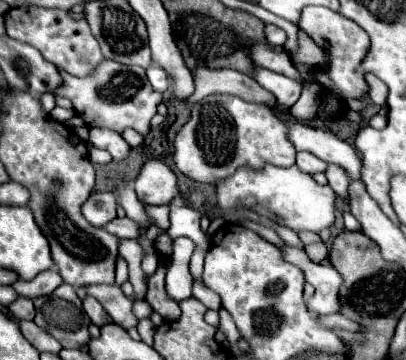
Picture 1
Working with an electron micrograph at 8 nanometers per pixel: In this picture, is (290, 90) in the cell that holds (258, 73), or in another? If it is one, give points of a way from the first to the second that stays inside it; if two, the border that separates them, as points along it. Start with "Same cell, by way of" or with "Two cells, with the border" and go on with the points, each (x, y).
Same cell, by way of (274, 80)

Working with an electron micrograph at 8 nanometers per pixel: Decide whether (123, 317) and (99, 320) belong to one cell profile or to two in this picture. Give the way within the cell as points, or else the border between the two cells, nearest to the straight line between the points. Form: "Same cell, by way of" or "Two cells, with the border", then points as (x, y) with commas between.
Two cells, with the border (88, 295), (100, 301), (100, 304), (106, 309), (109, 317), (111, 317), (112, 322)

